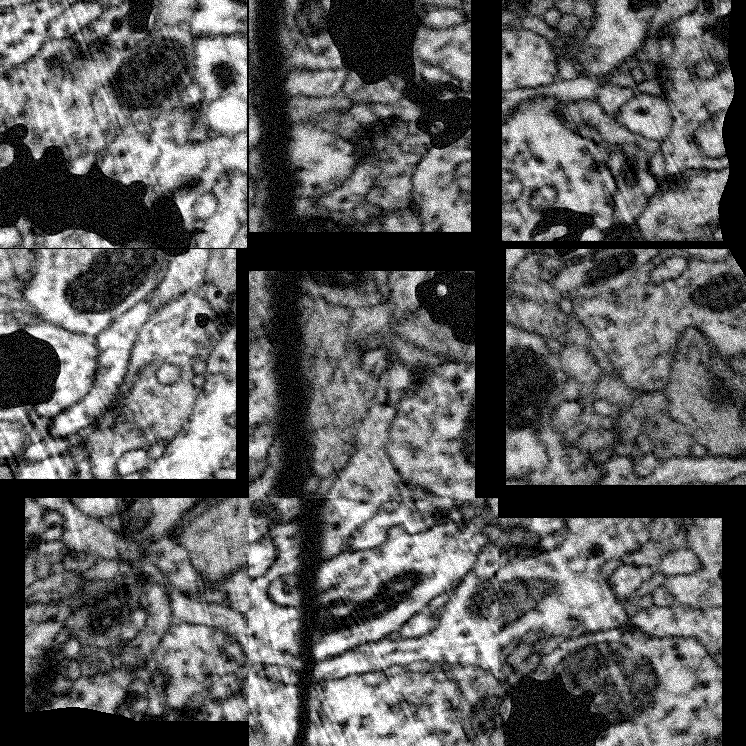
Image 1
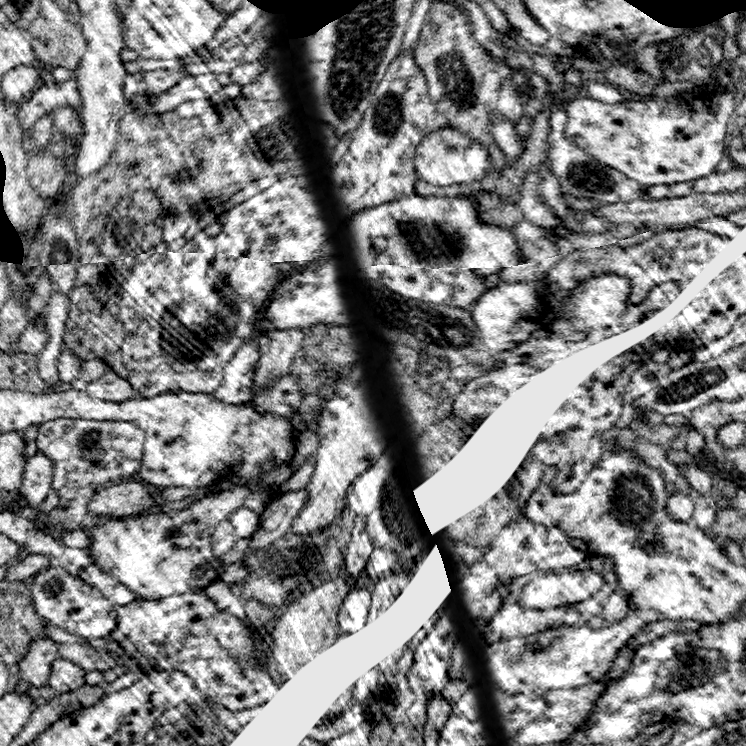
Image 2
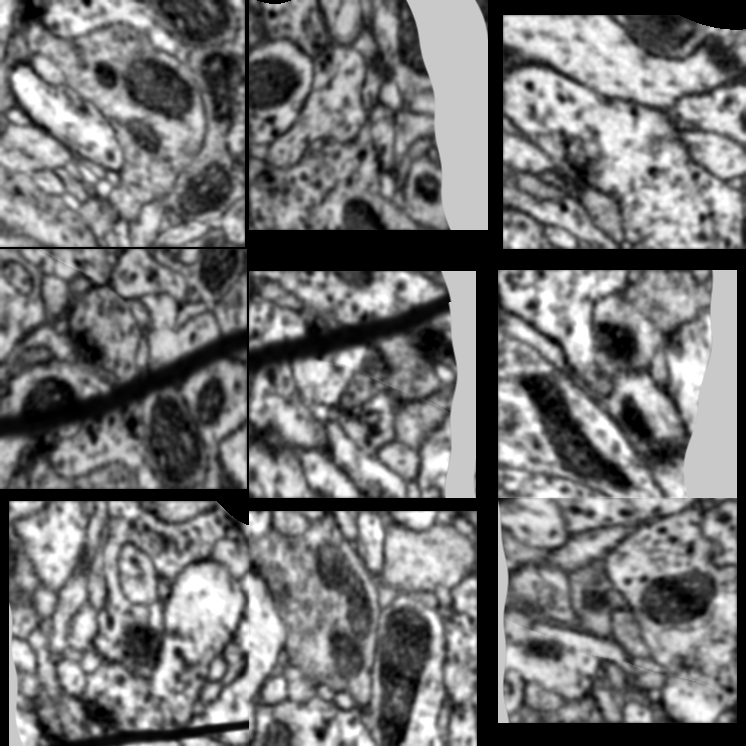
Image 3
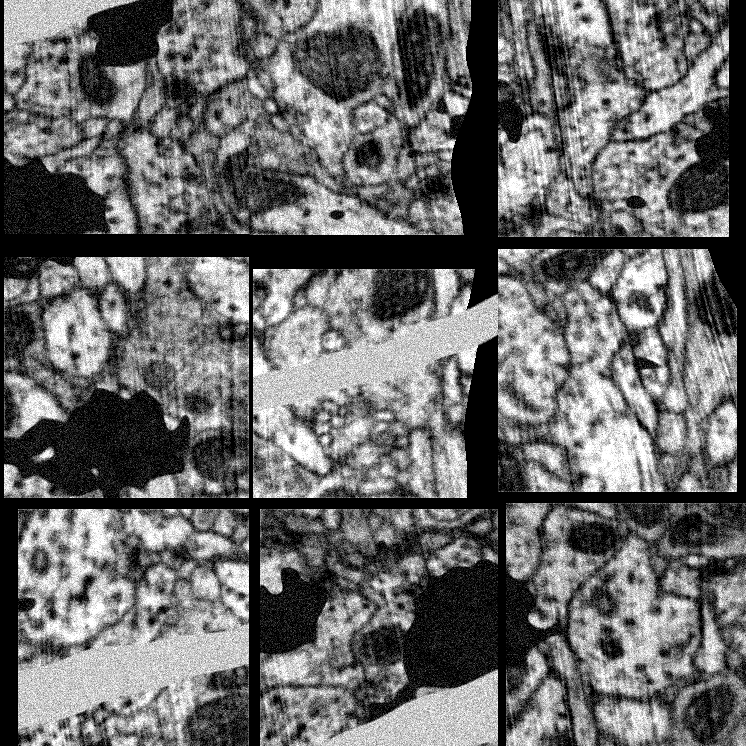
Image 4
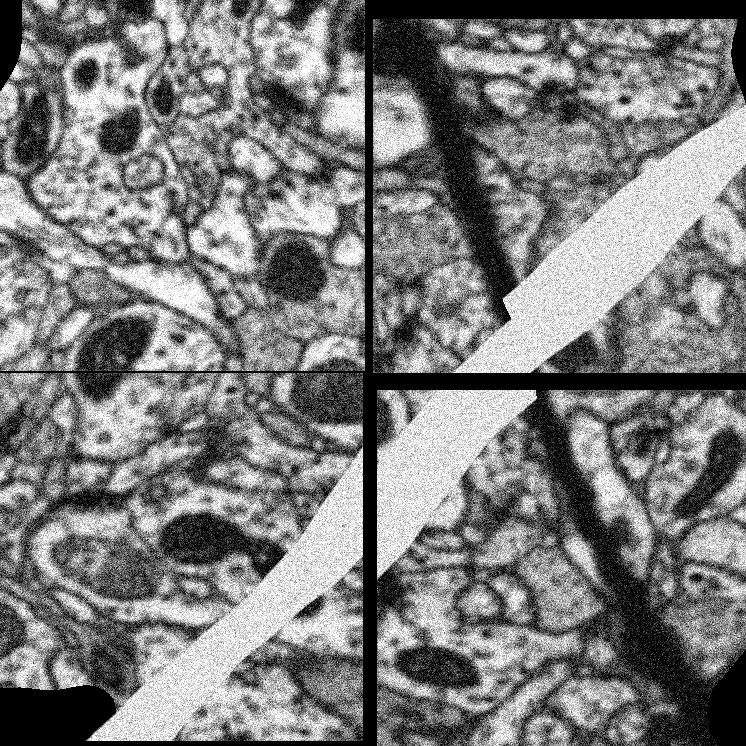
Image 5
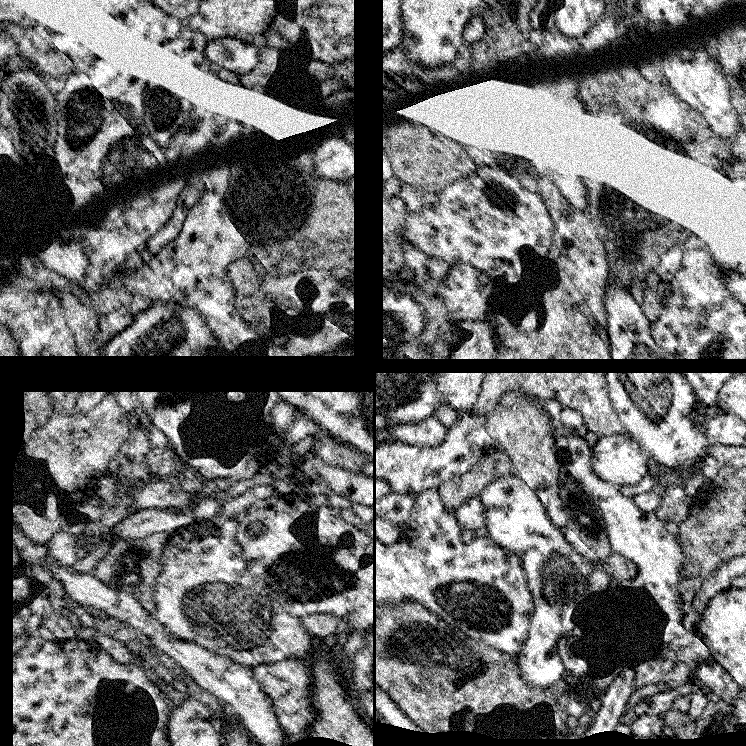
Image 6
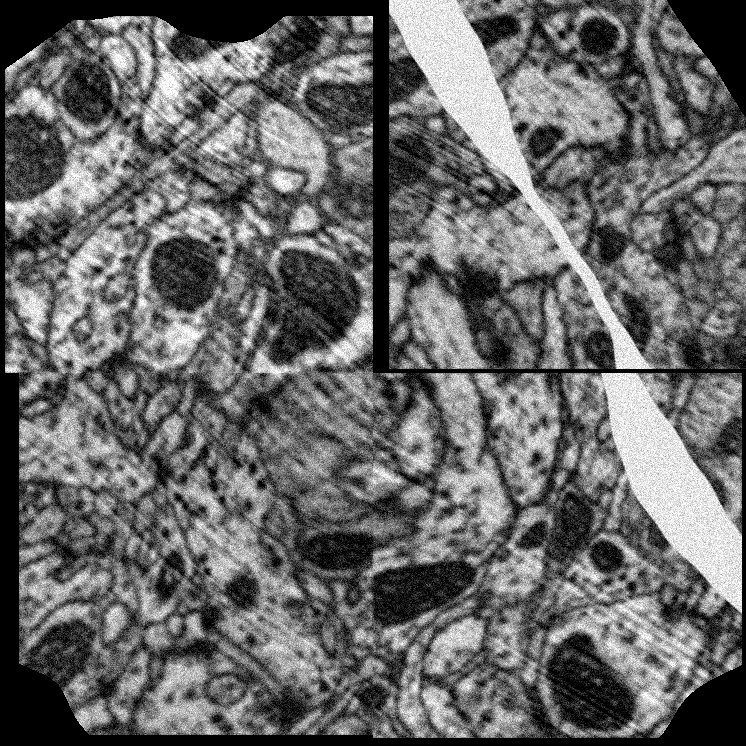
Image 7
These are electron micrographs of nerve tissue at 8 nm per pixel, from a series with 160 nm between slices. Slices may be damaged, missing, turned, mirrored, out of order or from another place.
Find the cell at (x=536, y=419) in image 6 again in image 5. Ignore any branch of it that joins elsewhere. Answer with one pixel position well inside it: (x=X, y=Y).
(x=566, y=605)

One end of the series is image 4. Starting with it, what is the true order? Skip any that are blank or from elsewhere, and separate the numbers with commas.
4, 3, 7, 2, 1, 5, 6

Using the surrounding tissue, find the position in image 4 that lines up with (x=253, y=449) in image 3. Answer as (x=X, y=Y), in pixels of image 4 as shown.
(x=588, y=599)

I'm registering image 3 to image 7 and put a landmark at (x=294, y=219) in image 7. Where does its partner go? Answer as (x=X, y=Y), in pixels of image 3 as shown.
(x=598, y=684)

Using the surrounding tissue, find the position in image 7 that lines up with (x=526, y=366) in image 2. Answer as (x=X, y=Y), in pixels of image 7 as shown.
(x=249, y=547)

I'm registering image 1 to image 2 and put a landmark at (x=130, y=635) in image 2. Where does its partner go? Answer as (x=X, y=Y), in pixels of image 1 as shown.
(x=61, y=542)

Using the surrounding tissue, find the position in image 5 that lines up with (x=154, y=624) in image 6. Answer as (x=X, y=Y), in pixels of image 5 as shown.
(x=37, y=570)

